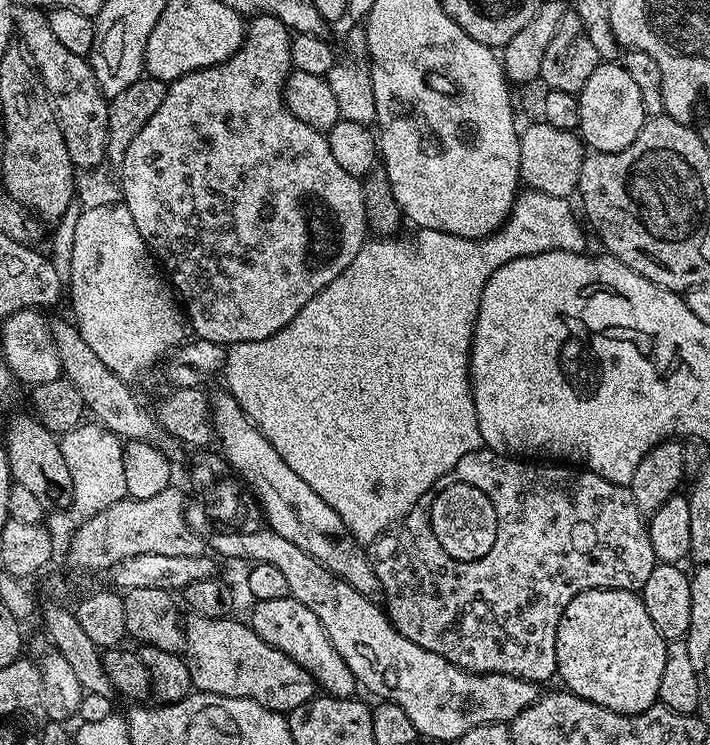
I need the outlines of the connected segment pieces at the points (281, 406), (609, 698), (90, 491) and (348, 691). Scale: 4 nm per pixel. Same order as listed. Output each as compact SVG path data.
M524 190L517 195L512 212L508 219L496 232L480 239L458 237L454 234L443 233L442 230L421 228L405 240L397 238L369 238L365 240L362 250L354 254L354 262L330 282L294 318L277 336L262 338L254 342L238 342L227 345L222 379L223 387L231 392L232 397L242 406L244 413L251 418L254 426L268 439L270 446L282 454L282 462L327 502L331 508L346 522L355 540L361 544L371 545L373 540L383 536L393 526L399 525L404 516L442 478L442 474L449 472L466 454L476 452L482 447L480 431L478 430L478 414L474 410L472 397L472 377L470 375L470 353L472 350L472 331L478 318L478 306L482 302L482 290L486 290L486 282L490 282L490 274L498 270L498 266L506 266L519 256L542 254L550 250L566 250L567 252L584 252L588 240L584 237L585 225L576 221L569 201L563 196L542 194L531 190Z
M587 588L572 599L560 619L556 670L559 679L564 679L563 687L567 691L611 712L633 716L659 701L658 685L662 683L667 649L666 641L658 634L654 622L650 622L650 614L646 614L646 606L636 592L627 592L625 588Z
M85 422L63 433L59 441L62 456L70 469L74 505L82 512L81 515L100 513L114 502L127 497L130 478L122 465L124 444L115 433L99 423Z
M293 596L257 600L251 606L253 608L250 626L254 634L262 638L262 642L294 658L294 662L298 662L302 670L309 672L327 695L350 697L357 695L358 685L350 666L346 666L346 662L342 662L342 654L334 650L334 642L330 642L326 630L322 630L322 622L318 622L314 610L302 606L302 602L298 602Z

